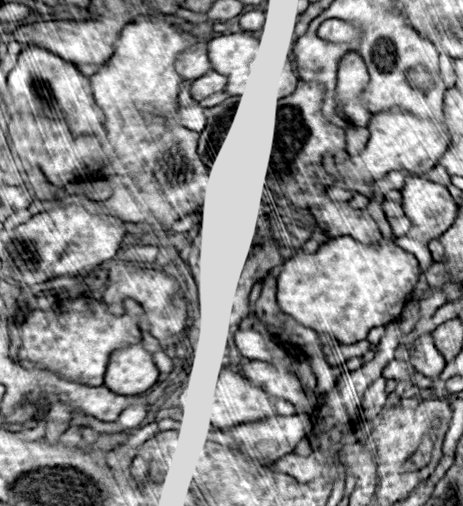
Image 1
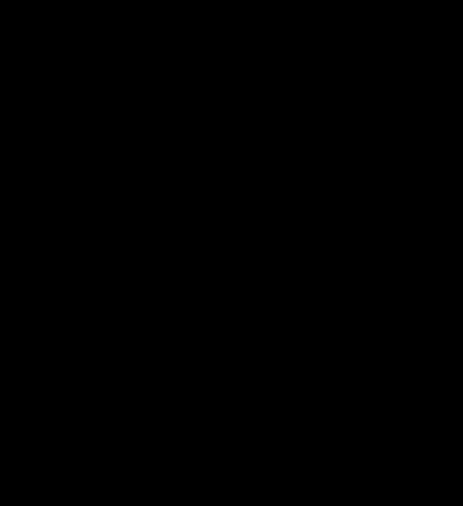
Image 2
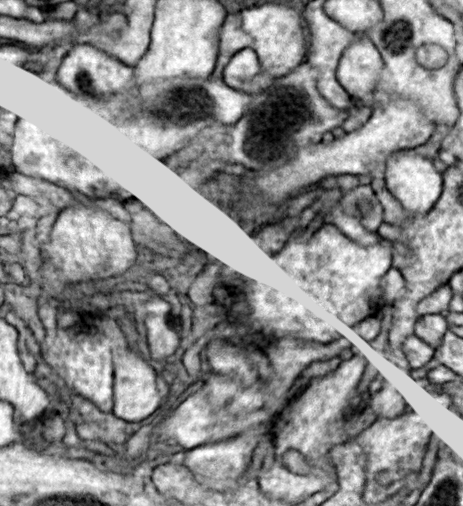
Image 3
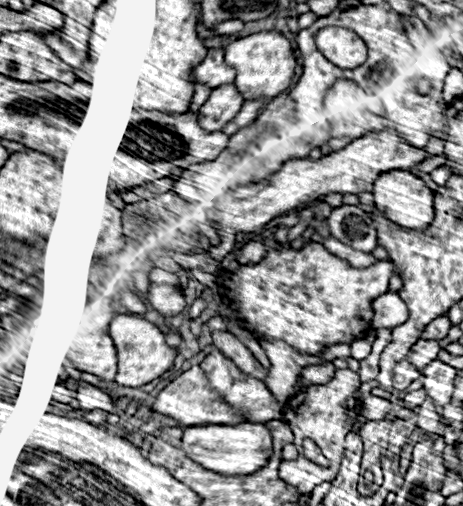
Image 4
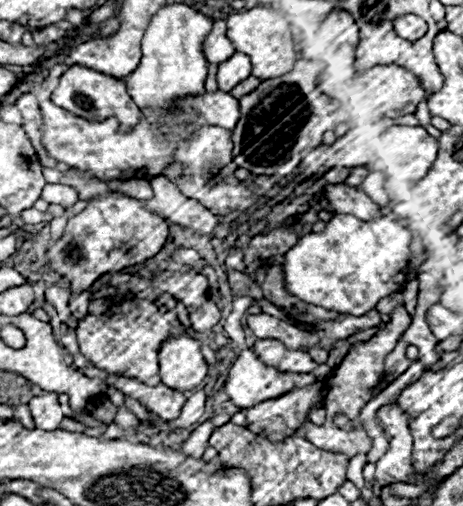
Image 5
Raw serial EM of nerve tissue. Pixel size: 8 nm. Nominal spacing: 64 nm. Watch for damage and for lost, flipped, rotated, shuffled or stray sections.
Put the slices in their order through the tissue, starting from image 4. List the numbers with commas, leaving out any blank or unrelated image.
4, 3, 5, 1

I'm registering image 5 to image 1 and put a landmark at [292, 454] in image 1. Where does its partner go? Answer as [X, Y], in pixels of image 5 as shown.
[308, 420]

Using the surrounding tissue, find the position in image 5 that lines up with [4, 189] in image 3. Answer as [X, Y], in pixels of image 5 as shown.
[30, 180]

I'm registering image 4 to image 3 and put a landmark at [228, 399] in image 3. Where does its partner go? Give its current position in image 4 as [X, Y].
[234, 378]

